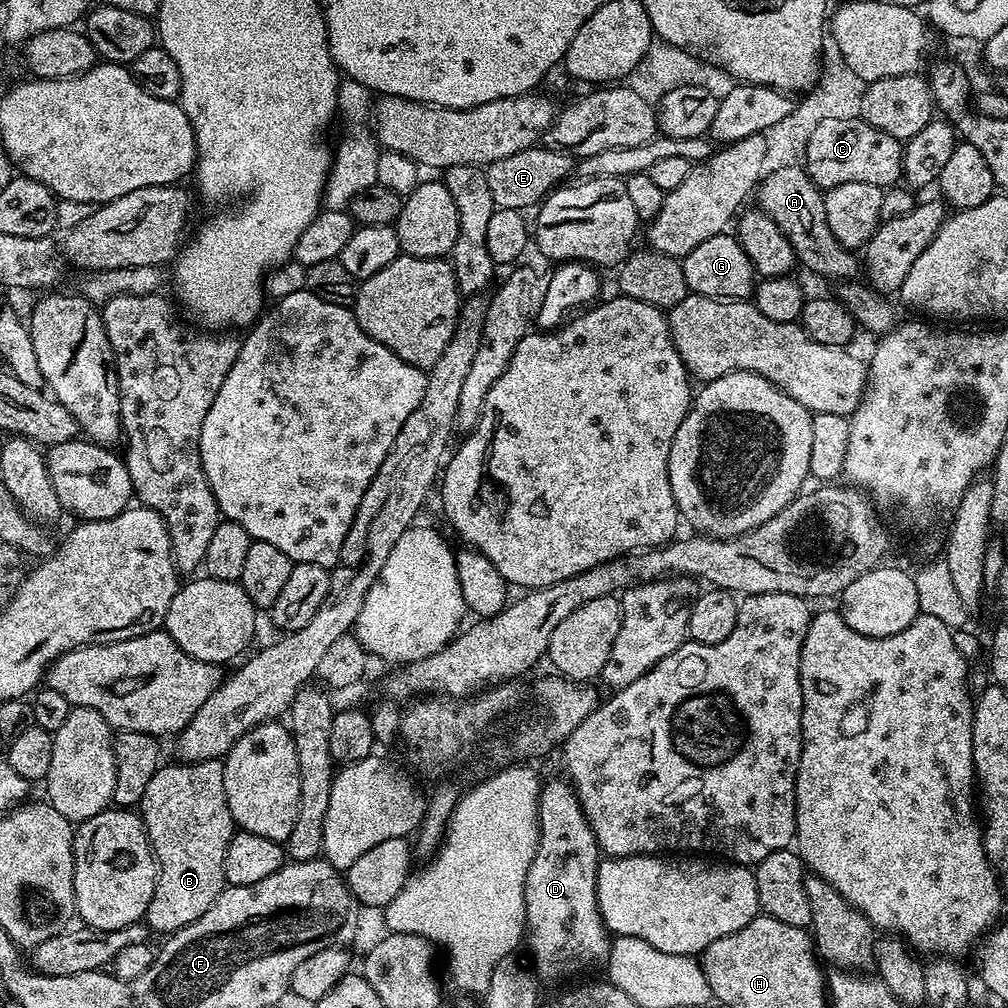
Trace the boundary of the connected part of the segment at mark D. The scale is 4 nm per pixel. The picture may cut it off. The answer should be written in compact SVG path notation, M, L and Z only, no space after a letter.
M559 779L550 782L545 781L540 789L539 846L531 860L530 870L527 871L526 886L524 887L526 948L528 944L529 950L532 951L531 967L541 977L543 977L542 975L572 976L575 972L584 972L587 968L596 968L599 964L600 967L607 965L608 955L612 949L610 933L604 926L604 919L600 916L598 902L596 901L596 876L600 851L571 783L565 779Z

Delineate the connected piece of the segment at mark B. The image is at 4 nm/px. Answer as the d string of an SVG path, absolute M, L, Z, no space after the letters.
M193 760L191 762L165 763L150 778L138 805L140 817L144 819L144 829L152 844L152 854L156 857L156 889L150 906L146 924L153 933L171 934L179 928L190 926L224 891L224 859L226 846L230 842L234 825L230 806L226 802L224 789L224 766L220 760Z

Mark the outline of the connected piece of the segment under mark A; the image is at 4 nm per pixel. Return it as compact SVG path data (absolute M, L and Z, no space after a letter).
M786 166L785 169L767 173L760 181L755 193L759 211L764 212L786 234L790 246L796 252L797 261L805 264L812 272L826 276L835 282L848 282L856 271L861 271L862 260L853 249L843 248L826 222L824 192L810 179L807 171L800 166Z

